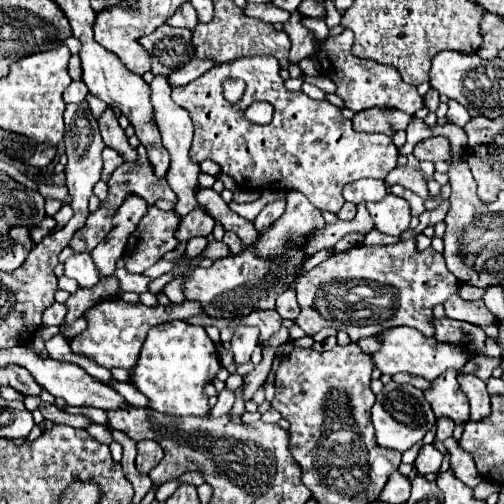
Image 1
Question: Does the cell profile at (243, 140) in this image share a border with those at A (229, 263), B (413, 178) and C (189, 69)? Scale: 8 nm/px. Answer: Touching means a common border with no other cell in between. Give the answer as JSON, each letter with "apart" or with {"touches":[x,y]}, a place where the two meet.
{"A":{"touches":[305,196]},"B":{"touches":[390,172]},"C":{"touches":[193,80]}}

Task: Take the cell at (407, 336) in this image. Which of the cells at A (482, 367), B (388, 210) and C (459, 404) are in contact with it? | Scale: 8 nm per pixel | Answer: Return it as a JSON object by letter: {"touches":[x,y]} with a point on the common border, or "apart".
{"A":{"touches":[466,363]},"B":"apart","C":{"touches":[443,373]}}

